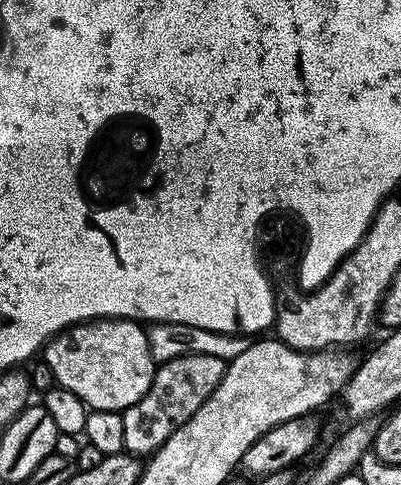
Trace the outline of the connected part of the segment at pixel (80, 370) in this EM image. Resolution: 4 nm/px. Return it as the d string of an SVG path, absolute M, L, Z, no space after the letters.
M89 320L83 324L77 324L63 332L59 336L53 336L42 349L42 357L48 363L52 376L59 387L70 390L82 398L82 402L89 410L110 410L123 413L125 408L134 406L138 398L150 390L152 379L157 370L157 363L152 359L148 349L147 331L134 320Z

